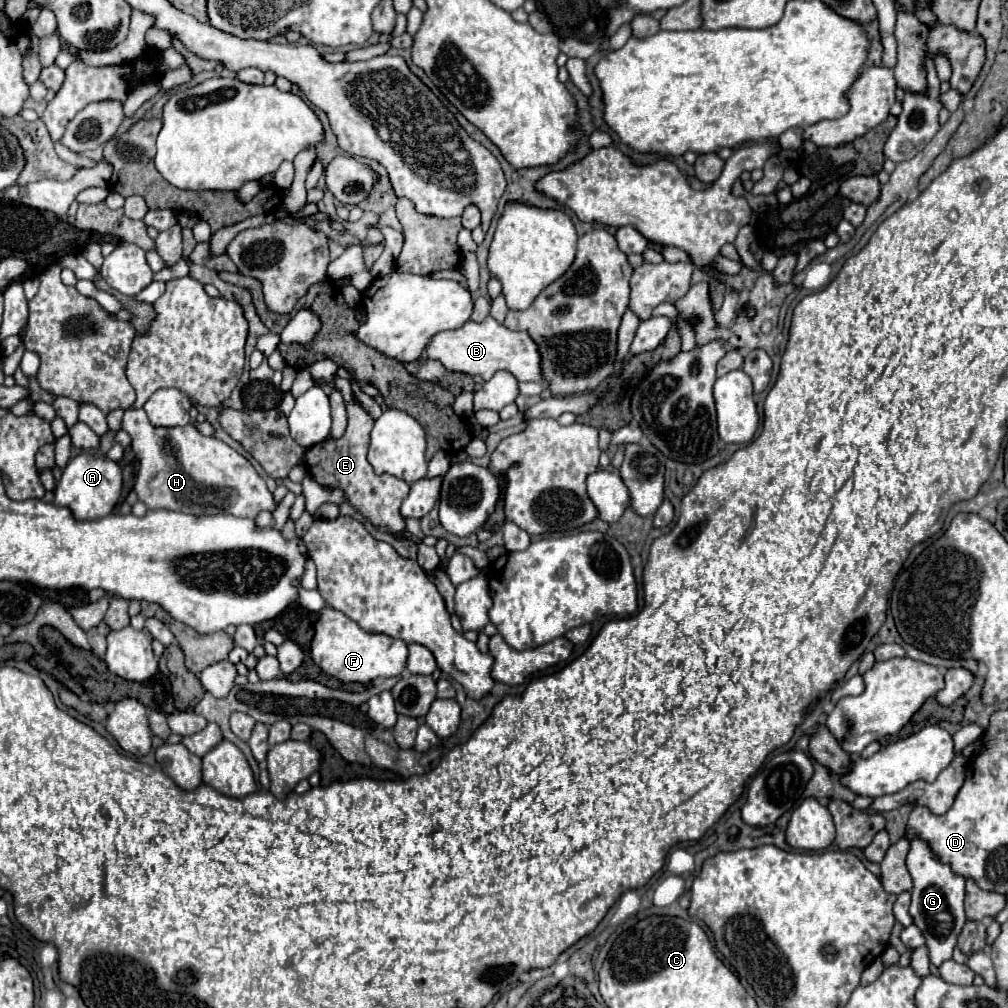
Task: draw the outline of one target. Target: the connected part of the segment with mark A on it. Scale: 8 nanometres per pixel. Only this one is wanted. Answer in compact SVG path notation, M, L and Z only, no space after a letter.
M82 453L64 467L62 479L58 481L54 489L54 505L70 507L76 519L98 519L104 515L110 515L114 505L121 497L123 486L122 469L116 461L104 457L104 455L90 455Z

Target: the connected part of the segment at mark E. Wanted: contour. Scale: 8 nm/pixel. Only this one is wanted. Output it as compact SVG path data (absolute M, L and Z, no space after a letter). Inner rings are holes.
M334 377L334 387L344 395L346 409L348 409L348 429L342 439L326 439L310 449L306 449L304 463L308 473L322 485L330 489L342 489L356 509L364 513L372 521L374 527L386 533L398 533L404 531L404 517L400 515L400 505L408 497L410 485L398 477L392 475L376 475L366 459L368 443L370 443L370 431L374 425L374 419L352 399L352 387L348 379Z

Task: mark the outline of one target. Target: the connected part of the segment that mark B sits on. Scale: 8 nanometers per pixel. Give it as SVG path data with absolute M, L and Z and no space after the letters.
M492 315L484 321L474 323L468 321L460 329L442 331L432 337L432 343L426 347L424 353L428 359L438 359L450 371L460 371L468 375L480 375L488 381L496 371L510 371L518 381L534 381L544 383L542 367L540 367L540 351L532 337L526 331L512 331L498 323Z

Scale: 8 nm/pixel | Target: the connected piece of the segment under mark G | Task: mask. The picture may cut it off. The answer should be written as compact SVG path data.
M922 839L910 841L910 853L908 853L908 871L914 879L912 887L912 903L910 903L910 917L914 919L914 925L922 929L922 935L926 939L926 947L930 953L930 963L940 965L946 959L952 959L952 951L956 947L958 935L966 923L964 915L964 877L954 875L950 865L940 863L932 857L930 847Z

